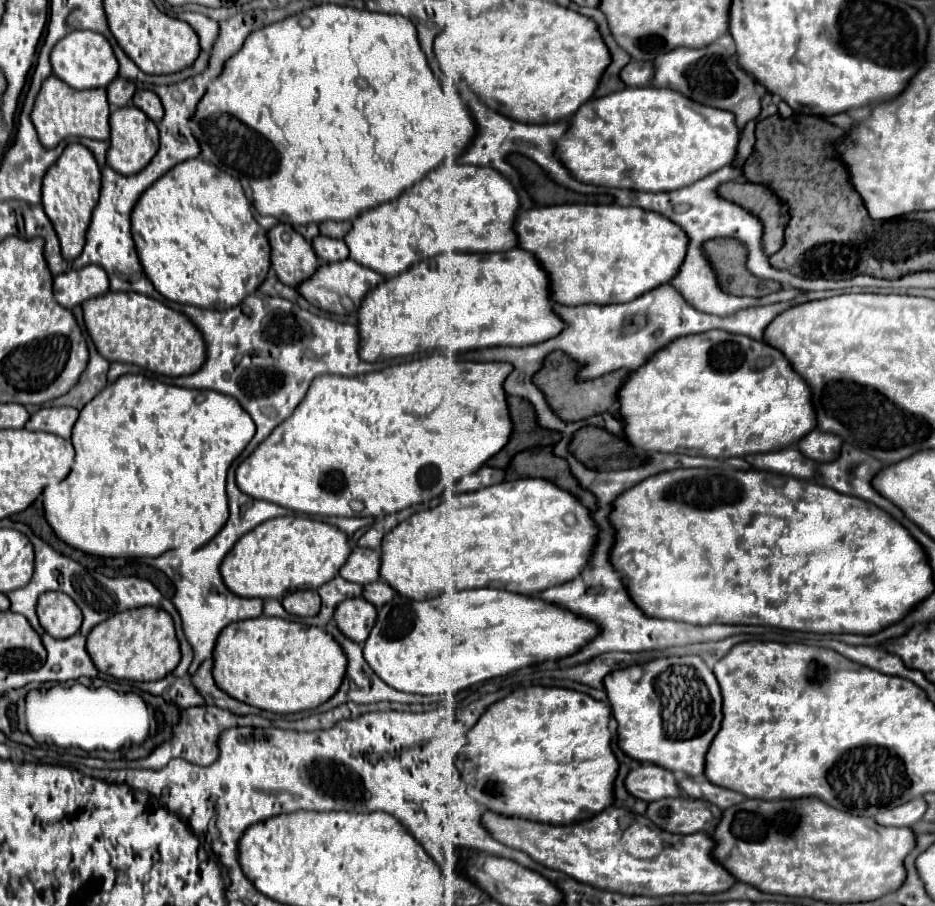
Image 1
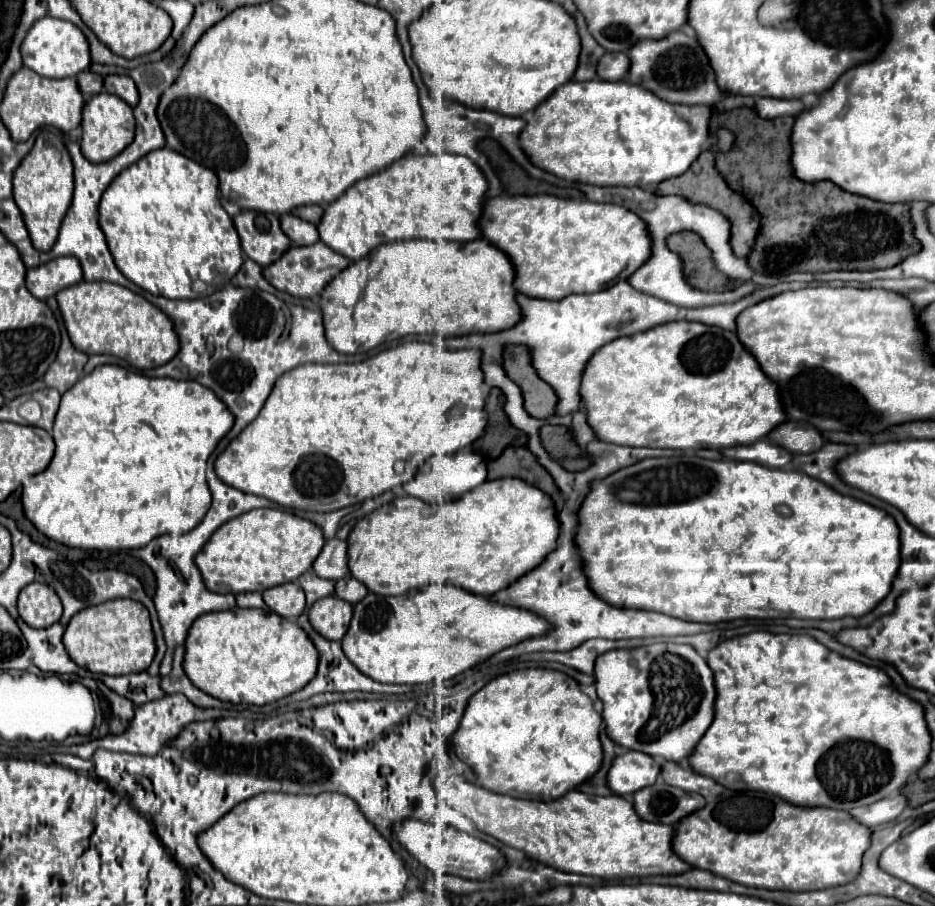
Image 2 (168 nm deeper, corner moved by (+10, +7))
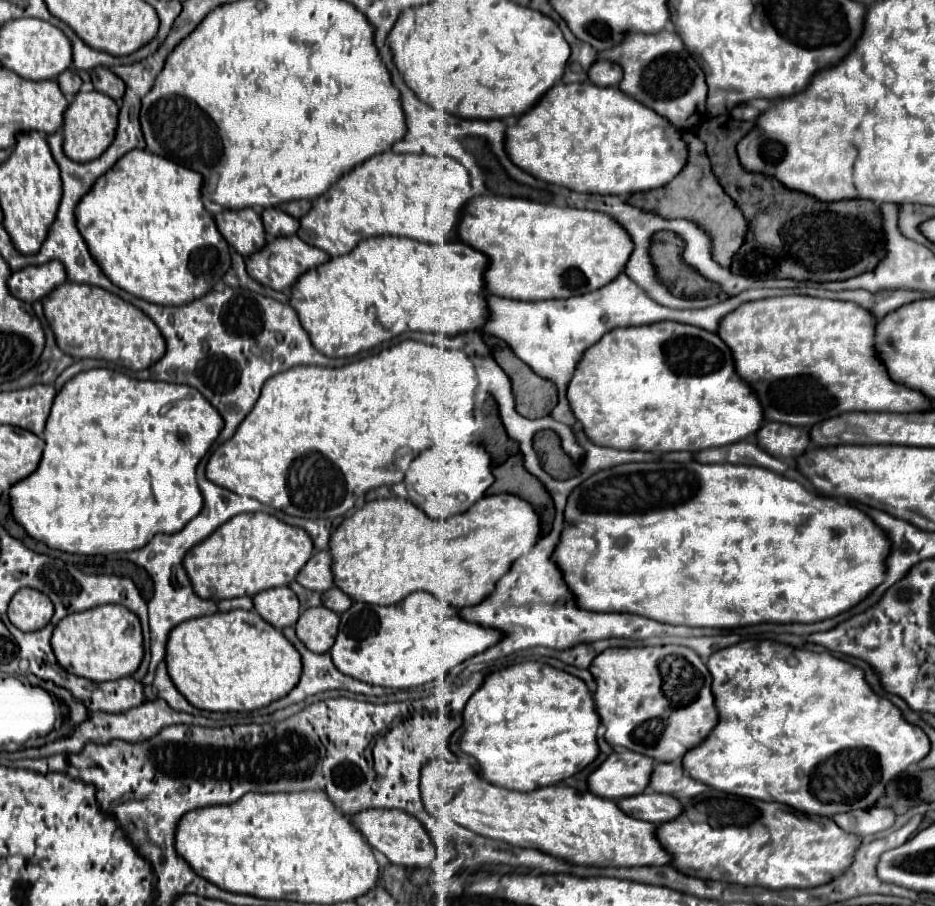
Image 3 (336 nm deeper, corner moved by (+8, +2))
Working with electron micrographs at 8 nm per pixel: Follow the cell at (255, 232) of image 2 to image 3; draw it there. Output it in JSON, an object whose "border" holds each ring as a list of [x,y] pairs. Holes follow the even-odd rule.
{"border":[[[227,210],[215,214],[215,222],[229,246],[243,258],[249,258],[267,244],[265,226],[257,210]]]}

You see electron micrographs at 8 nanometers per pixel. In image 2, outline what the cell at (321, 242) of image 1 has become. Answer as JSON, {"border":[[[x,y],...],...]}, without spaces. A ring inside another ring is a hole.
{"border":[[[291,213],[281,215],[281,231],[289,237],[289,241],[293,245],[311,245],[311,243],[319,241],[315,225],[309,221],[303,221]]]}

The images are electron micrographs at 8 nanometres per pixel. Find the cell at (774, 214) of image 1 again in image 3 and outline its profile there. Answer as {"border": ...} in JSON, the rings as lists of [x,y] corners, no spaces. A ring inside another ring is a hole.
{"border":[[[685,132],[683,140],[689,146],[689,162],[687,162],[687,166],[667,186],[631,194],[627,198],[627,202],[637,206],[637,208],[643,208],[643,210],[653,210],[653,212],[661,214],[663,218],[687,218],[687,220],[697,222],[705,232],[711,234],[713,258],[721,266],[731,266],[731,260],[733,260],[735,252],[739,250],[739,246],[745,240],[747,222],[745,222],[741,210],[725,194],[725,190],[717,182],[715,174],[711,172],[709,158],[705,154],[705,144],[691,132]]]}

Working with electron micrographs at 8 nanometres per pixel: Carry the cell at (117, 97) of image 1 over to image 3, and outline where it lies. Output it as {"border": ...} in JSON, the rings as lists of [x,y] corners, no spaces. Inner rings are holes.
{"border":[[[65,70],[65,72],[57,78],[57,82],[59,82],[63,94],[69,96],[69,98],[73,98],[73,96],[81,90],[81,84],[83,84],[83,80],[81,80],[73,70]]]}

